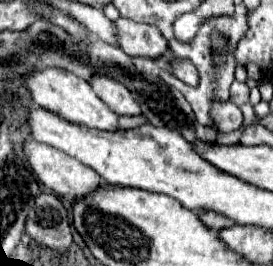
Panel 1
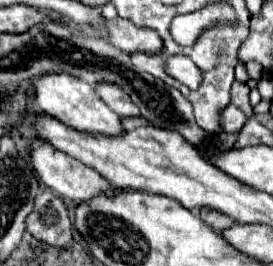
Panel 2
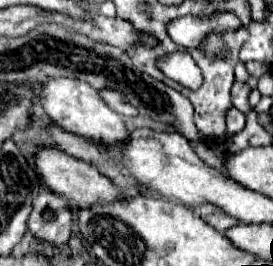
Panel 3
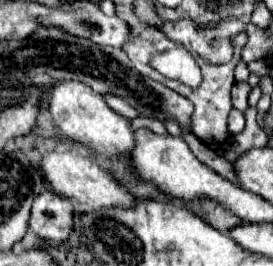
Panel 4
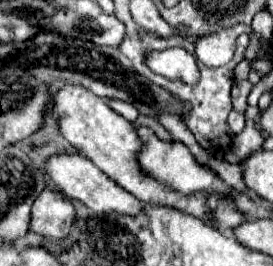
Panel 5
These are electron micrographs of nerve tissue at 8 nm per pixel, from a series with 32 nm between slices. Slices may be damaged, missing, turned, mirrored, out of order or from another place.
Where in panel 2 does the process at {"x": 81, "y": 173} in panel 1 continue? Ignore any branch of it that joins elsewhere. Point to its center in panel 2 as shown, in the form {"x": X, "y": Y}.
{"x": 69, "y": 178}

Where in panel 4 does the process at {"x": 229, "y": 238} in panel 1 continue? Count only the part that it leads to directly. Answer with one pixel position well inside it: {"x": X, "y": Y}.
{"x": 272, "y": 241}

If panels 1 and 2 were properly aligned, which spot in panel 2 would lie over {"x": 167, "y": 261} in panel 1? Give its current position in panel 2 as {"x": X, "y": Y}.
{"x": 167, "y": 261}

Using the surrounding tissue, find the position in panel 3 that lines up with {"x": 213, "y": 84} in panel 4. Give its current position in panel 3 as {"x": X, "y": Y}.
{"x": 213, "y": 84}

